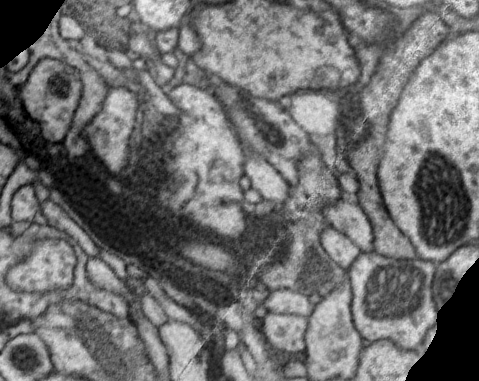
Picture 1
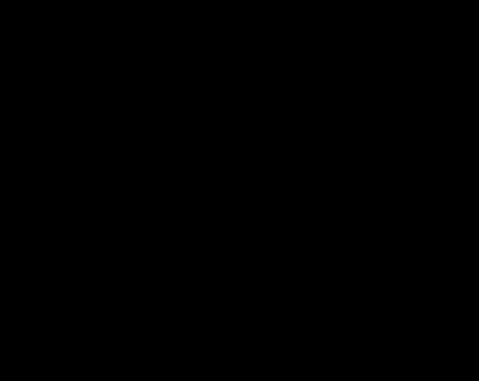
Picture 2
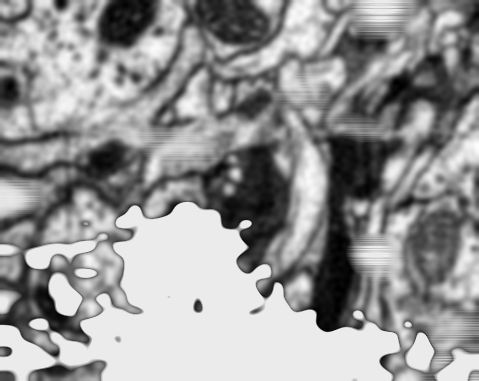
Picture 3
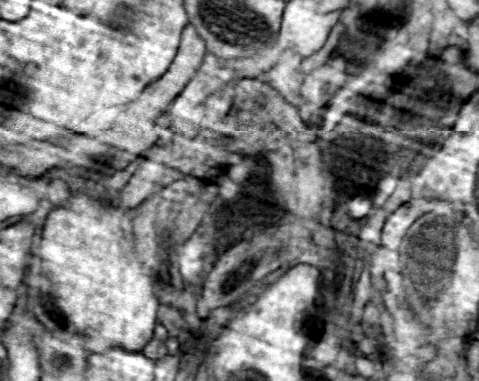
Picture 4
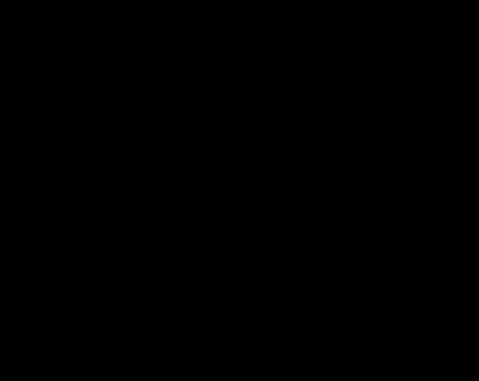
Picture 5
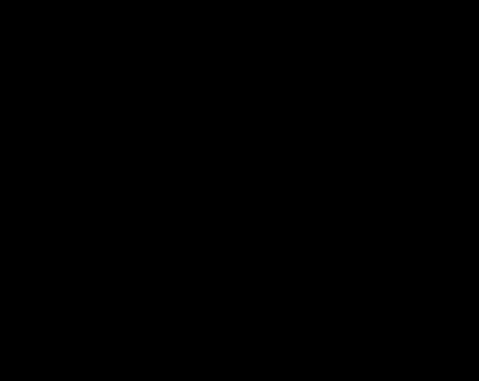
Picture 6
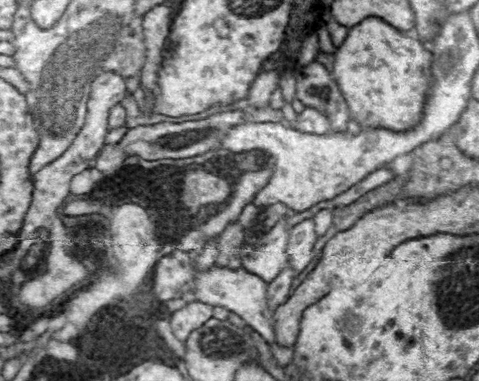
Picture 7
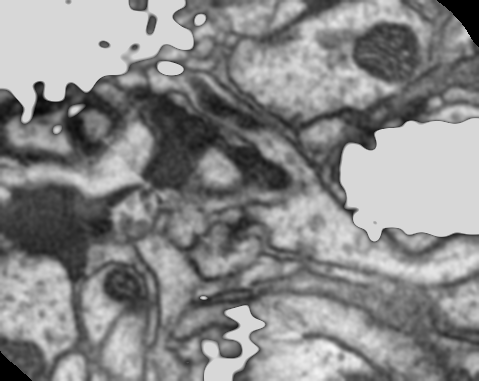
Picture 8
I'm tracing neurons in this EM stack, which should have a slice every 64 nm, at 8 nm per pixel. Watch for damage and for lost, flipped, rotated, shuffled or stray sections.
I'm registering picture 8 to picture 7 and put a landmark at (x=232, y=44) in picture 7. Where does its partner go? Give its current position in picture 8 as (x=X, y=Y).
(x=331, y=76)

